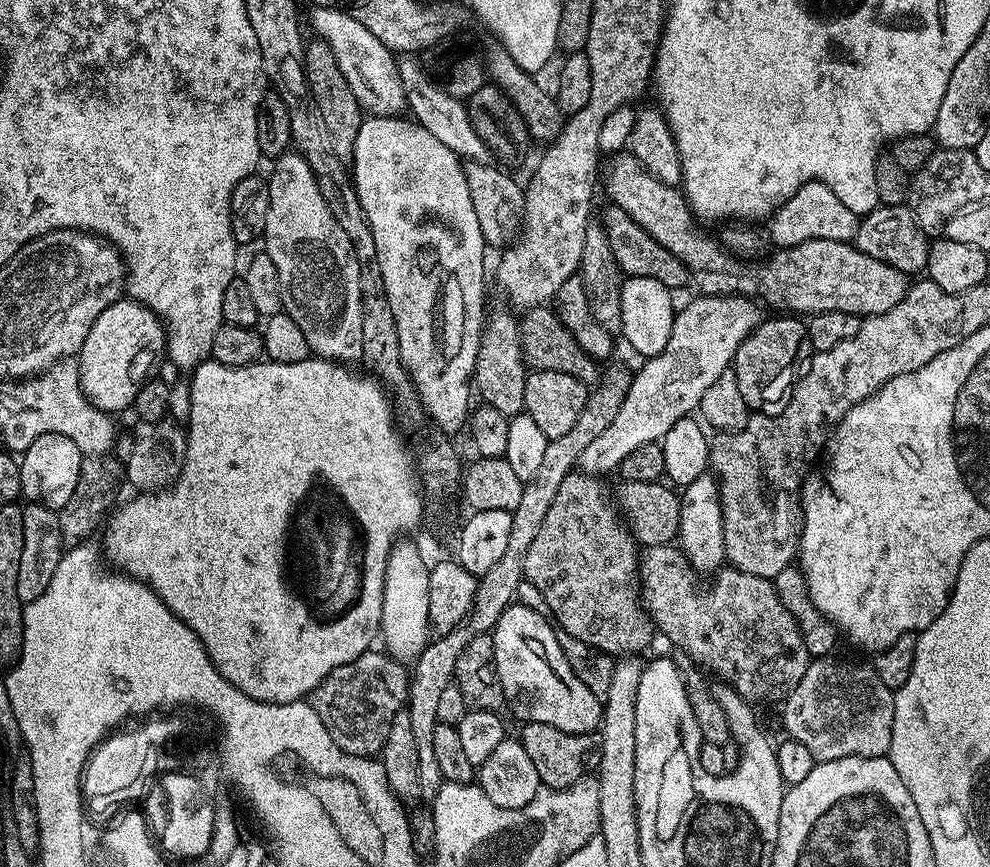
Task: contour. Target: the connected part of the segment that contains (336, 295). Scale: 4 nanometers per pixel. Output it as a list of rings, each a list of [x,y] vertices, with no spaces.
[[[289,150],[275,157],[273,164],[272,176],[267,177],[270,214],[266,214],[262,248],[278,270],[280,303],[306,334],[309,353],[337,362],[344,360],[351,352],[359,353],[364,343],[354,246],[330,214],[308,159],[299,151]]]

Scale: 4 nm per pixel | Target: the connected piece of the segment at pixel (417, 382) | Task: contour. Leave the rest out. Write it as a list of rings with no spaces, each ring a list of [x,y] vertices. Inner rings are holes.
[[[399,115],[395,116],[373,116],[361,119],[360,129],[351,137],[352,140],[352,172],[350,181],[356,189],[356,197],[362,206],[362,210],[368,219],[370,230],[374,234],[374,250],[376,251],[376,265],[382,274],[386,302],[390,302],[390,314],[394,314],[394,322],[398,330],[398,346],[400,347],[400,361],[408,376],[412,379],[416,393],[419,394],[424,404],[424,411],[429,417],[441,420],[444,424],[452,424],[455,420],[463,421],[469,413],[468,388],[470,392],[470,381],[476,371],[476,355],[480,349],[480,338],[482,329],[485,327],[484,320],[484,252],[486,245],[482,238],[482,226],[478,226],[478,214],[474,214],[474,201],[470,198],[470,186],[466,182],[464,173],[465,165],[459,156],[450,150],[430,130],[417,124],[415,119],[400,120]]]

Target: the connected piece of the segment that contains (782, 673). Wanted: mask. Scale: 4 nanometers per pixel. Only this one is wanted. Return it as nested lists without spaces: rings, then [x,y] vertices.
[[[675,543],[654,546],[643,553],[640,562],[642,599],[657,633],[661,637],[664,635],[673,644],[673,649],[685,652],[709,673],[717,672],[732,680],[731,687],[746,703],[779,705],[787,700],[798,682],[802,682],[810,657],[806,642],[802,642],[802,630],[798,630],[794,614],[790,614],[782,604],[782,598],[778,598],[775,583],[758,574],[746,574],[724,566],[707,584],[695,571],[699,572]]]

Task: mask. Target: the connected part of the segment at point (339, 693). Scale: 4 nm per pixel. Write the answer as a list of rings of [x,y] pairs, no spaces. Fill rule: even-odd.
[[[376,651],[363,652],[354,662],[338,666],[310,693],[312,709],[322,718],[328,737],[346,754],[372,758],[383,753],[392,723],[406,708],[409,669],[383,651]]]

